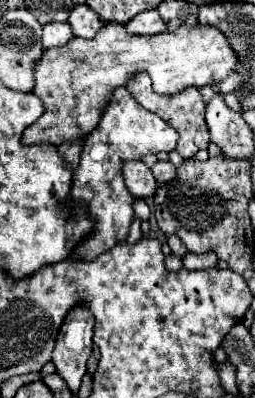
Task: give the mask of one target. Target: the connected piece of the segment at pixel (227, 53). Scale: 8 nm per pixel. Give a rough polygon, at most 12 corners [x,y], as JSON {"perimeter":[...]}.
{"perimeter":[[107,23],[43,53],[47,111],[23,143],[61,145],[99,125],[113,89],[223,81],[237,57],[217,27],[137,37]]}

